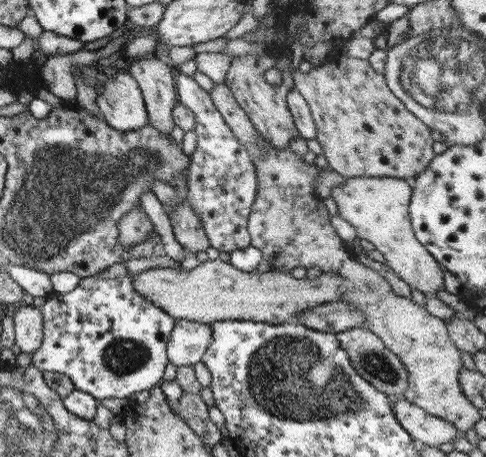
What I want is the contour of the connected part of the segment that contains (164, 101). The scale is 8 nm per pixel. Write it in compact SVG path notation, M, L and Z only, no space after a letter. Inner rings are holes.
M153 57L131 62L129 73L142 89L148 124L170 137L175 126L172 112L178 104L171 67Z

